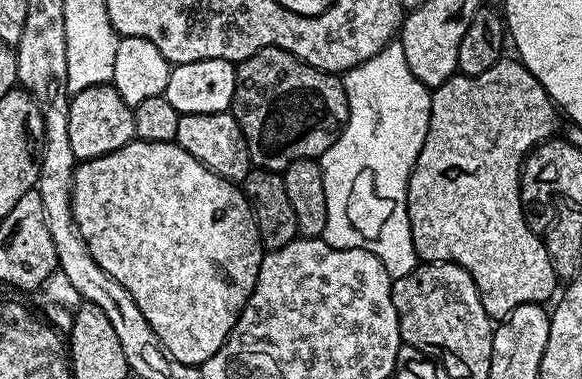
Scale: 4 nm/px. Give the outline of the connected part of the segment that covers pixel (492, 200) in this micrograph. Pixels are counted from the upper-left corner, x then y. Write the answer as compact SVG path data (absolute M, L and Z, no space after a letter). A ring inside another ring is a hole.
M504 58L493 62L493 66L489 66L489 70L485 70L485 74L477 74L476 76L453 75L441 87L434 89L431 94L429 130L425 134L421 154L417 154L417 162L407 177L407 213L409 214L409 226L411 227L415 255L423 262L460 264L473 278L473 282L479 291L481 302L485 306L487 313L493 318L505 318L510 312L517 310L517 306L543 304L547 302L547 299L550 301L556 295L555 284L557 285L557 277L553 270L553 262L547 253L546 243L540 239L536 232L529 230L529 226L523 217L523 207L519 197L519 173L523 167L523 159L541 141L556 135L555 112L557 116L555 101L543 89L541 82L537 82L535 75L518 58L512 58L512 60Z

